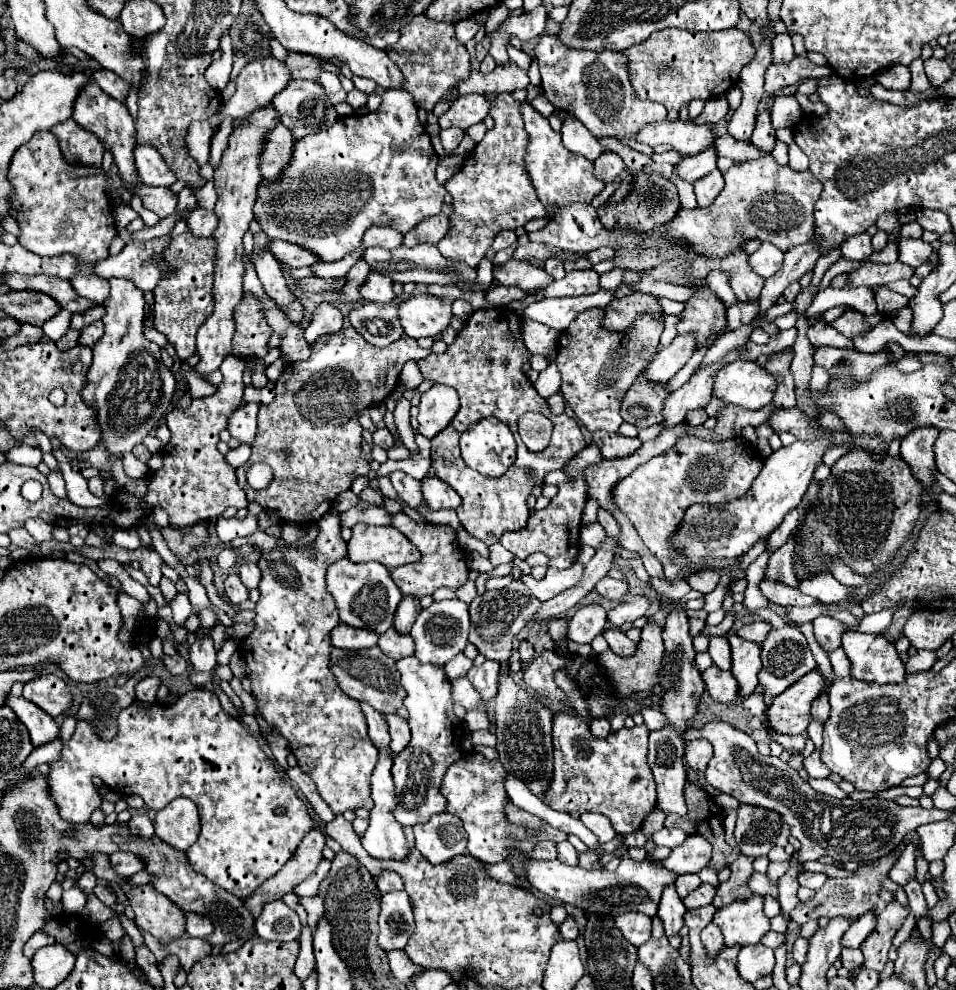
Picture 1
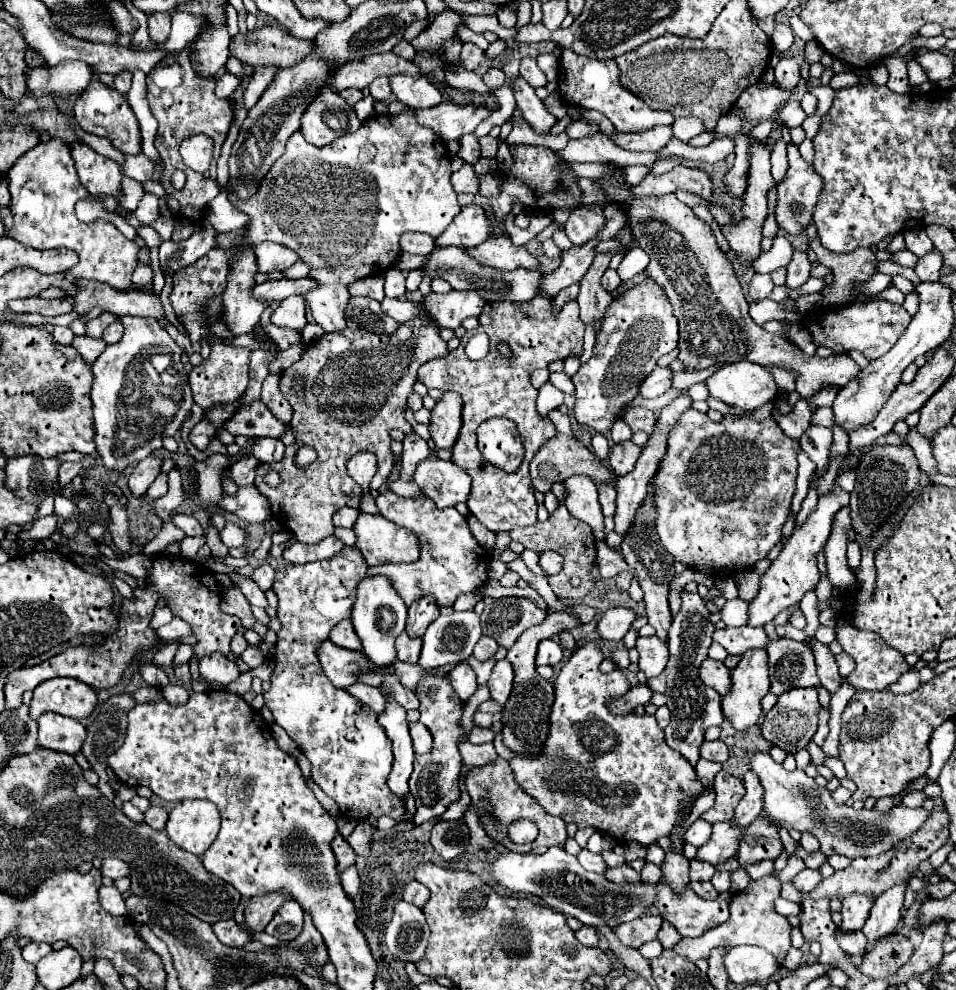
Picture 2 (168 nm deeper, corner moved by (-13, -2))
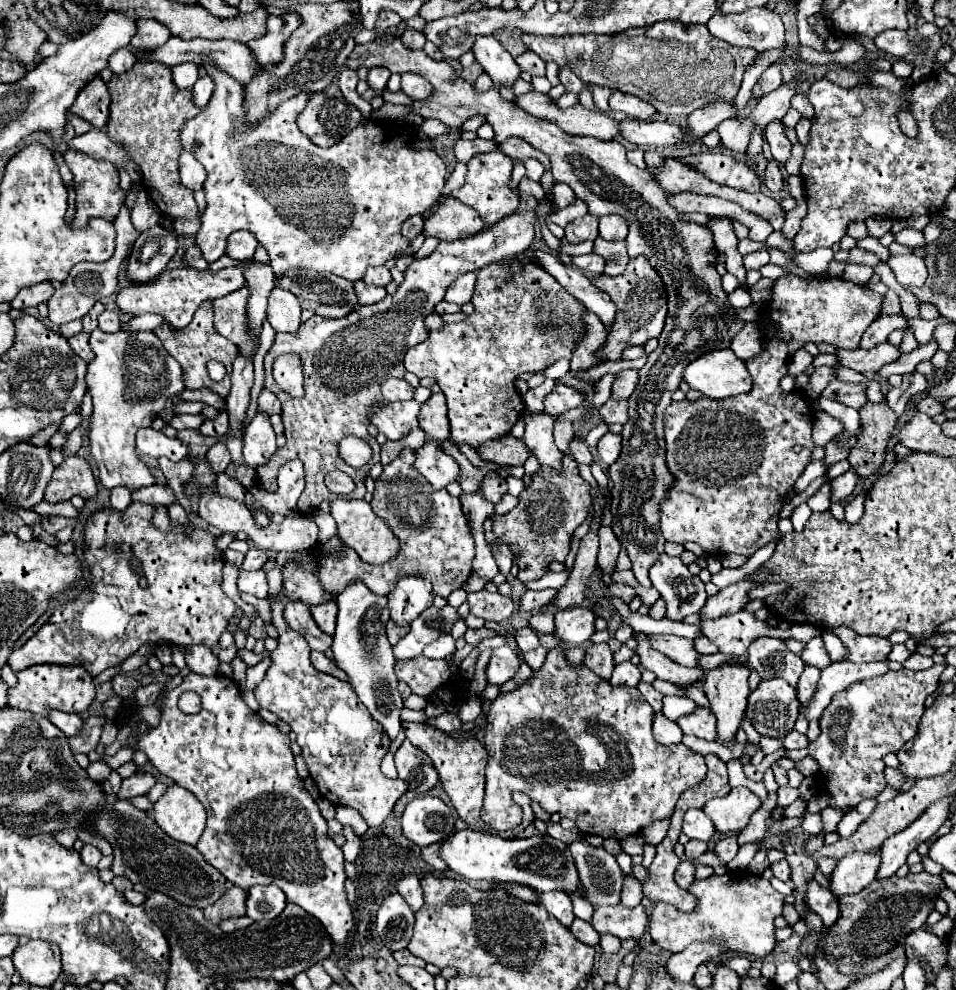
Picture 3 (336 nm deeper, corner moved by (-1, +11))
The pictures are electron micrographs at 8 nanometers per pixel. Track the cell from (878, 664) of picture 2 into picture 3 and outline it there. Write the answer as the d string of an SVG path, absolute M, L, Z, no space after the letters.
M834 627L830 629L848 649L846 661L850 663L872 663L872 661L886 661L892 645L888 639L884 637L862 637L862 635L854 635L854 631L850 627Z

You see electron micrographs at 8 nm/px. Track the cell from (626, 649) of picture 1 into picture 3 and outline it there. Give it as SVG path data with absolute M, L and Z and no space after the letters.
M638 633L634 635L636 641L638 641L638 647L636 647L636 653L640 655L640 665L652 673L656 673L658 679L664 679L664 681L670 681L674 685L680 685L680 683L696 683L704 677L704 671L702 669L688 669L688 667L682 667L678 663L674 663L672 659L668 659L666 655L662 655L660 651L656 651L648 637Z

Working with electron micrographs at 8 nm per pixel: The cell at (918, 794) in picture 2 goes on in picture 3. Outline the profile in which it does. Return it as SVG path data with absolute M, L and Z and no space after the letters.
M886 767L886 781L888 785L892 787L902 787L906 783L906 775L900 771L900 769L892 769L892 767Z

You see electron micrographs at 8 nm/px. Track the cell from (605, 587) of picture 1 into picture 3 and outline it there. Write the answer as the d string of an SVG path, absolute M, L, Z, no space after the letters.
M600 527L600 551L598 551L598 565L604 575L612 575L616 569L616 557L620 553L620 543L610 527Z

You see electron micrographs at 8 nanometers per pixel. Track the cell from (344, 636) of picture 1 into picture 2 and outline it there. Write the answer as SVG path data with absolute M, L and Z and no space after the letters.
M346 618L342 622L338 622L332 630L330 630L330 636L328 636L336 646L342 646L342 648L348 648L348 650L358 650L360 648L360 640L352 628L352 620Z

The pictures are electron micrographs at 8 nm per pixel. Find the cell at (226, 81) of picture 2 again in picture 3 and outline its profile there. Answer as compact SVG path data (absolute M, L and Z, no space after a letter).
M204 75L194 83L194 101L196 101L196 105L206 107L212 93L214 93L214 79L210 75Z

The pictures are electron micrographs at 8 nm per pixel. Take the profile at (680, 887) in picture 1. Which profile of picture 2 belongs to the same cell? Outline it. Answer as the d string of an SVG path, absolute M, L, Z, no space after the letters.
M698 858L690 860L690 880L710 880L714 872L716 868L712 864L706 864L704 860L698 860Z

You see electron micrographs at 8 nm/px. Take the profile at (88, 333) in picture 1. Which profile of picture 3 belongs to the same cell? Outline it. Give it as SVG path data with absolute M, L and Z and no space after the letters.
M106 309L106 311L100 315L98 323L100 323L100 329L106 331L106 333L116 333L116 331L120 331L120 321L118 321L118 313L116 313L116 311L108 311L108 309Z

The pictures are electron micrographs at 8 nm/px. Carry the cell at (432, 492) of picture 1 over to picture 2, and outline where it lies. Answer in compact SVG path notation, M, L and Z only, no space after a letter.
M428 456L418 464L412 482L418 484L438 508L448 508L468 500L472 480L454 462Z

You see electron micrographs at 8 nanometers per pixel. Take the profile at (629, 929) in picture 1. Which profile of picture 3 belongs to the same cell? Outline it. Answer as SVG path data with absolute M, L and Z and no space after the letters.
M622 905L616 907L596 907L592 917L592 927L598 933L612 933L618 939L642 937L648 925L648 913L642 905L634 909L626 909Z

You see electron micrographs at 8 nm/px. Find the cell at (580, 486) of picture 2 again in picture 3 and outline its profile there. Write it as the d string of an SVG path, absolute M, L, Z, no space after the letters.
M544 413L528 417L524 439L526 439L526 443L530 443L530 447L534 447L534 453L536 453L536 459L540 461L540 465L548 465L548 467L554 467L556 471L560 471L564 455L554 445L552 427L554 427L554 419Z

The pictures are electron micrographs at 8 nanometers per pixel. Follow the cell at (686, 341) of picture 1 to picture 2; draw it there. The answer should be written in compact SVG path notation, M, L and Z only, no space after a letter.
M656 366L650 376L640 384L642 398L658 398L672 386L672 370Z

